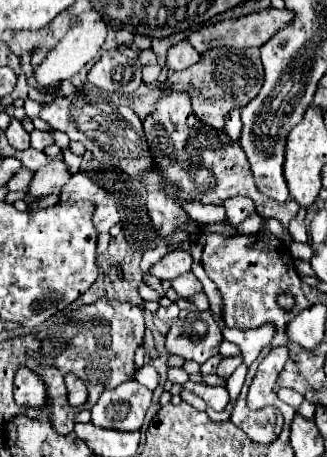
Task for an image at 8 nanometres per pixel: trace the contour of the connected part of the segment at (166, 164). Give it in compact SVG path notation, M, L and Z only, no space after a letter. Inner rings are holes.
M164 94L156 106L156 112L144 120L144 132L152 156L158 158L158 166L170 180L174 180L174 184L182 188L182 196L186 196L186 200L198 198L202 200L202 204L222 204L232 196L248 196L250 200L254 200L256 210L262 218L276 218L284 228L288 228L288 222L298 214L300 206L294 200L280 204L258 192L244 150L238 144L230 148L230 140L226 140L226 134L222 130L198 124L198 120L194 120L194 114L190 112L190 96ZM190 180L198 180L198 190L182 186L182 182Z

